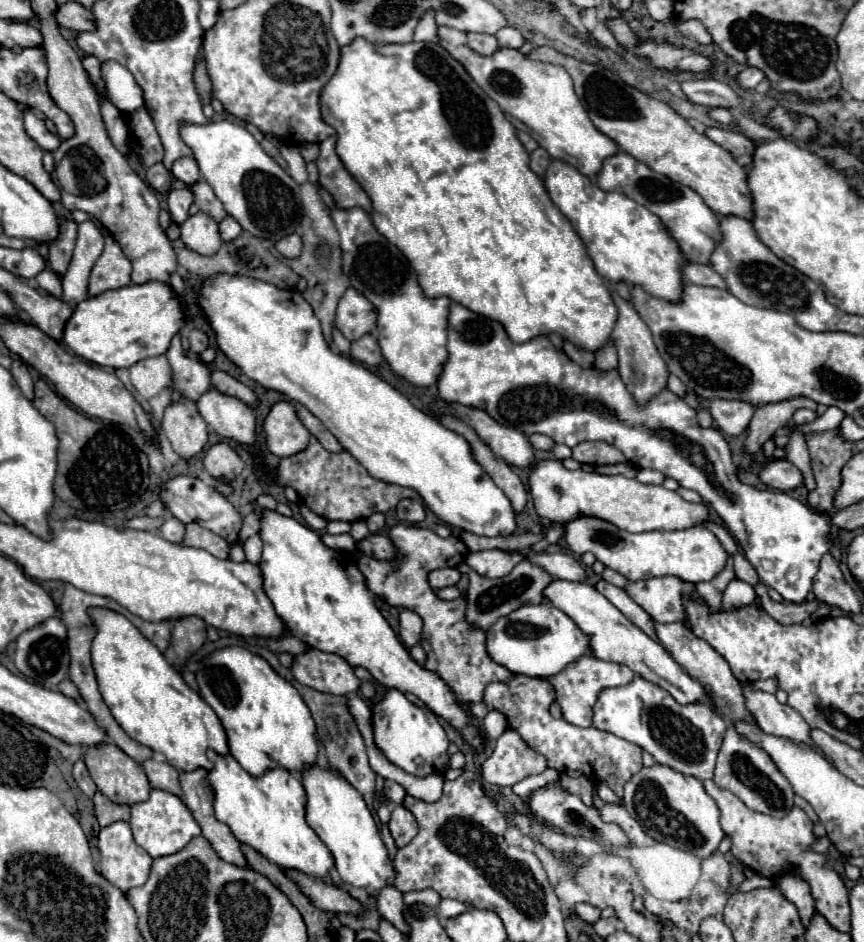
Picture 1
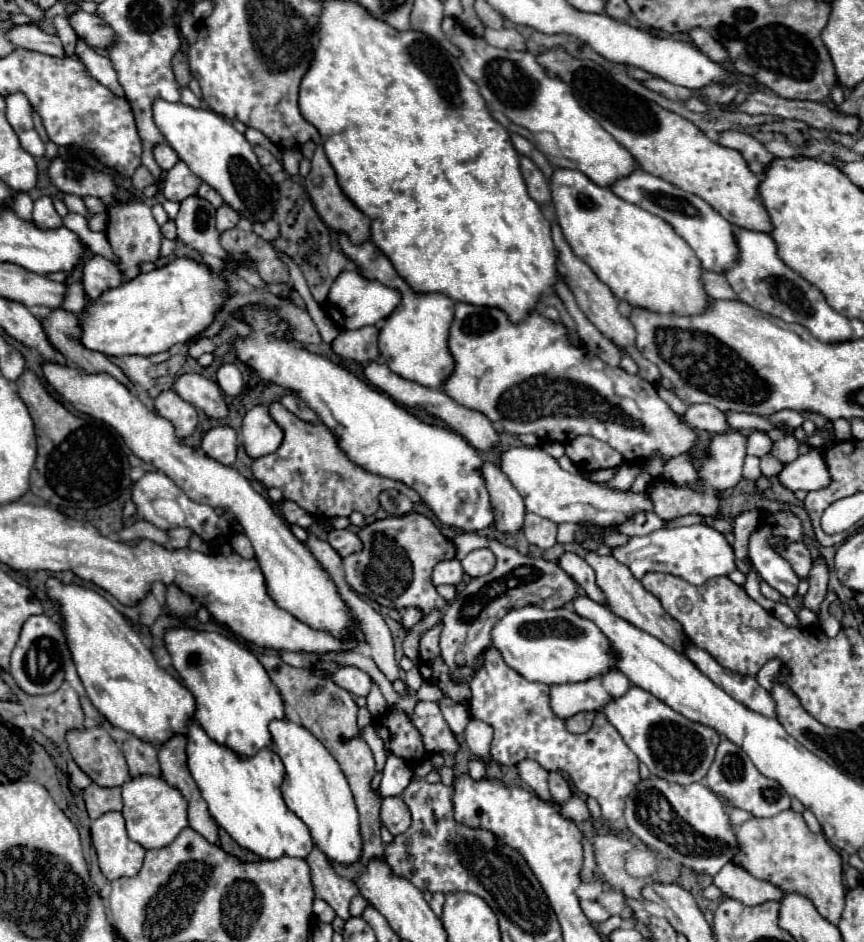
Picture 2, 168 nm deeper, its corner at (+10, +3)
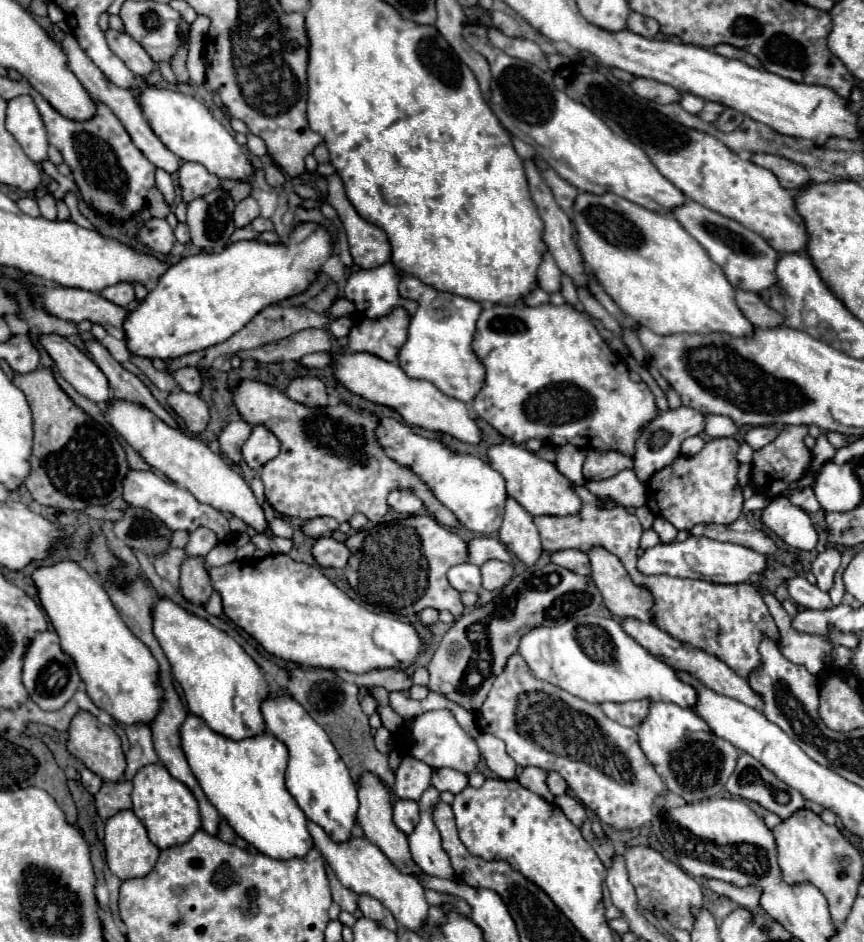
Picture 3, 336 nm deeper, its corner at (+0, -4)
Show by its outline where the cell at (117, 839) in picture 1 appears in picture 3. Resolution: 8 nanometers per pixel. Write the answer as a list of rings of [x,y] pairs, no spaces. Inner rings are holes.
[[[122,810],[120,814],[112,816],[106,822],[104,846],[106,846],[106,862],[108,862],[108,868],[120,880],[130,880],[130,878],[142,878],[142,876],[146,876],[154,868],[156,858],[160,854],[160,850],[148,840],[148,834],[146,834],[144,824],[134,816],[132,810]]]

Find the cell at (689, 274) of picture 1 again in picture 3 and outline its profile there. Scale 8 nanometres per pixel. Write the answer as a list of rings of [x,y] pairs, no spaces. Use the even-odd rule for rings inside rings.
[[[736,290],[736,304],[742,310],[742,314],[760,328],[772,328],[772,326],[780,326],[782,318],[780,314],[776,314],[772,308],[768,308],[758,294],[754,292],[744,292],[744,290]]]

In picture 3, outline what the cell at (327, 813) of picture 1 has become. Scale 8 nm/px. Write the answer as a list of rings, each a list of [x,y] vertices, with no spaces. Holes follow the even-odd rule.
[[[276,694],[262,702],[262,716],[268,732],[284,742],[290,752],[286,770],[288,792],[294,796],[310,822],[322,826],[334,842],[348,842],[356,826],[358,790],[324,728],[318,726],[298,702],[292,702],[292,698],[280,698]]]

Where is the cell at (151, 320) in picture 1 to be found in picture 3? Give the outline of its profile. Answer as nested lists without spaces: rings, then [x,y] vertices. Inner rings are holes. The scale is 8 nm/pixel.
[[[304,224],[296,226],[288,242],[278,246],[242,240],[220,252],[182,258],[160,276],[144,300],[128,310],[122,324],[126,346],[134,356],[168,362],[220,344],[268,304],[300,294],[316,278],[320,264],[330,254],[330,234],[318,224]]]

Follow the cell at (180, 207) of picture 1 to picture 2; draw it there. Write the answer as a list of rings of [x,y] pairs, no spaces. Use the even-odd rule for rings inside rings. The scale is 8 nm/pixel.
[[[178,161],[172,169],[168,169],[162,193],[166,195],[166,199],[180,203],[182,199],[194,195],[198,191],[200,183],[202,183],[202,179],[198,179],[198,175],[194,175],[188,165]]]

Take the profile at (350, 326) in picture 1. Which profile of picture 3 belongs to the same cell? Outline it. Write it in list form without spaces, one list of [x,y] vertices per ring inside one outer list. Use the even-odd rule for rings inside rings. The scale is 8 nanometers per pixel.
[[[392,262],[370,270],[356,270],[344,286],[344,298],[354,302],[356,312],[368,320],[380,320],[398,306],[412,316],[416,312],[416,302],[400,298],[396,274],[398,270]]]

